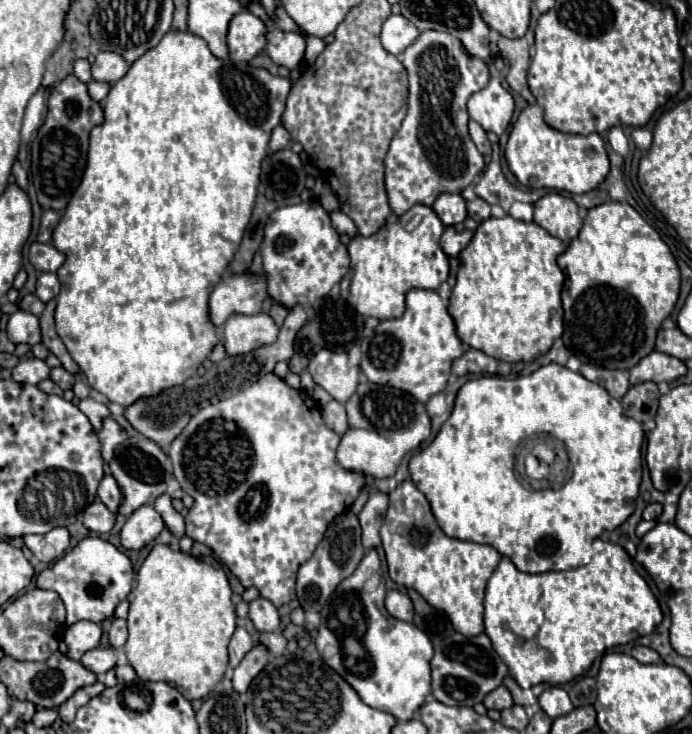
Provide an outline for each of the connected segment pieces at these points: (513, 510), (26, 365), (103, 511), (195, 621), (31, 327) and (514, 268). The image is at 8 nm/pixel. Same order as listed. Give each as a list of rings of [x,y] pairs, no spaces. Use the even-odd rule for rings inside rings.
[[[547,365],[547,367],[543,367],[543,369],[533,371],[531,375],[519,375],[517,377],[484,375],[467,381],[467,383],[457,391],[457,399],[455,399],[453,413],[451,413],[451,417],[443,423],[443,427],[441,427],[441,431],[437,433],[437,437],[433,439],[433,443],[431,443],[429,447],[421,449],[419,453],[415,453],[415,455],[411,457],[411,461],[409,461],[409,473],[411,473],[411,479],[413,479],[413,483],[417,485],[417,489],[423,491],[425,497],[427,497],[427,501],[431,503],[433,517],[437,519],[437,525],[443,529],[445,535],[455,537],[455,539],[463,539],[463,541],[473,541],[473,543],[491,545],[491,547],[495,547],[501,555],[509,557],[509,559],[515,563],[515,567],[517,567],[519,571],[525,571],[525,573],[545,573],[545,571],[575,569],[575,567],[588,564],[593,557],[590,551],[591,543],[593,543],[603,531],[613,531],[613,529],[617,529],[617,527],[635,511],[635,499],[637,499],[639,483],[641,483],[641,445],[643,445],[643,427],[641,427],[641,423],[638,423],[635,419],[631,419],[631,417],[627,417],[627,415],[623,413],[621,403],[619,403],[617,399],[613,399],[601,385],[597,385],[597,383],[585,379],[583,375],[579,375],[579,373],[575,373],[575,371],[567,369],[567,367],[561,367],[561,365]],[[537,445],[547,445],[549,449],[550,447],[567,447],[567,449],[569,449],[569,457],[575,457],[575,463],[569,460],[567,450],[565,450],[565,452],[561,451],[555,459],[555,465],[552,467],[552,471],[557,480],[550,480],[550,471],[545,479],[531,479],[531,477],[527,475],[527,469],[525,469],[525,459],[527,459],[527,455],[533,451],[533,447],[537,447]]]
[[[25,357],[19,361],[19,365],[13,369],[13,379],[19,383],[31,383],[37,385],[39,381],[49,377],[49,367],[45,361],[37,357]]]
[[[93,503],[85,509],[83,525],[93,531],[93,533],[109,533],[115,523],[115,515],[103,505],[103,503]]]
[[[155,545],[137,573],[137,585],[127,597],[129,606],[129,639],[125,655],[141,681],[165,681],[179,689],[185,699],[203,699],[223,679],[227,671],[227,643],[235,631],[235,607],[231,587],[223,567],[211,567],[201,557],[191,557],[181,551],[171,551],[167,545]]]
[[[15,311],[9,317],[7,323],[7,335],[9,339],[17,345],[17,343],[41,343],[41,329],[39,329],[39,319],[33,313],[27,311]]]
[[[505,215],[503,219],[485,219],[477,227],[473,241],[459,253],[461,265],[449,301],[449,315],[455,321],[457,337],[473,349],[485,351],[489,357],[507,363],[531,361],[533,357],[547,353],[553,341],[563,333],[561,289],[565,275],[557,267],[557,255],[561,251],[565,251],[565,243],[533,221],[523,223],[511,215]]]

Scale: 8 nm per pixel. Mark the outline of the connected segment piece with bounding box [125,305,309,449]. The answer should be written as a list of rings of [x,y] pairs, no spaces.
[[[295,305],[289,309],[289,315],[285,319],[285,323],[279,329],[279,337],[275,343],[265,345],[255,349],[253,353],[245,353],[245,355],[233,355],[227,357],[219,363],[213,363],[211,369],[207,369],[207,373],[203,377],[193,377],[187,379],[183,385],[171,387],[167,391],[163,391],[157,397],[149,397],[149,399],[139,399],[137,403],[133,403],[131,407],[125,409],[125,417],[129,419],[129,423],[147,439],[153,439],[159,447],[167,447],[185,427],[185,423],[189,423],[191,415],[195,415],[201,407],[207,407],[209,403],[215,403],[219,399],[231,397],[237,391],[247,389],[251,383],[255,383],[259,377],[267,375],[273,371],[277,361],[289,361],[293,355],[293,341],[297,331],[303,327],[303,323],[307,321],[307,311],[301,305]]]

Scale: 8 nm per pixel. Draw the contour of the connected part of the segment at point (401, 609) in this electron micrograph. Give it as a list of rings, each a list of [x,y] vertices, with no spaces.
[[[393,589],[393,591],[387,593],[387,597],[385,597],[385,609],[395,619],[413,621],[413,603],[411,603],[411,599],[405,593],[401,593],[397,589]]]

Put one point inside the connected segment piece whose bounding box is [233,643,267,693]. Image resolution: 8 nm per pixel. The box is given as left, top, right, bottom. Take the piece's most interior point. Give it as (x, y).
(255, 660)

